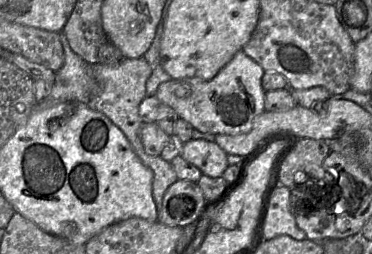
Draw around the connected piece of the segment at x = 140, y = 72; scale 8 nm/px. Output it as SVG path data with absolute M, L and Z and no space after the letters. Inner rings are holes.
M144 57L124 58L117 64L91 65L92 76L96 82L96 95L88 102L92 110L106 115L127 137L134 152L139 158L146 156L140 129L143 120L139 115L139 105L147 96L146 81L152 73L152 69Z

